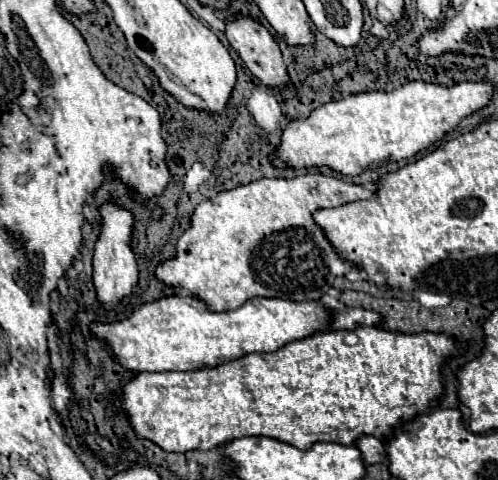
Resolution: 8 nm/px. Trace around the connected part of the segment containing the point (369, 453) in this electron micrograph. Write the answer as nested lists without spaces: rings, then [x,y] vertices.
[[[364,435],[358,439],[358,449],[362,451],[362,457],[364,457],[364,463],[380,463],[386,459],[386,445],[384,441],[376,439],[376,437],[370,437],[370,435]]]

